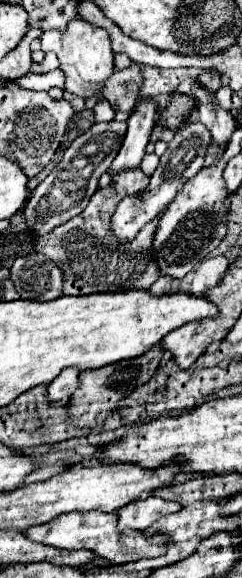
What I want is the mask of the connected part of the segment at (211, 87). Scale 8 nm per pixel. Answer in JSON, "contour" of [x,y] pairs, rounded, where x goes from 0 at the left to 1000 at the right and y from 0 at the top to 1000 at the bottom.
{"contour":[[[831,128],[831,131],[814,135],[814,142],[822,142],[839,152],[855,152],[864,159],[897,159],[905,149],[913,149],[905,128]]]}

